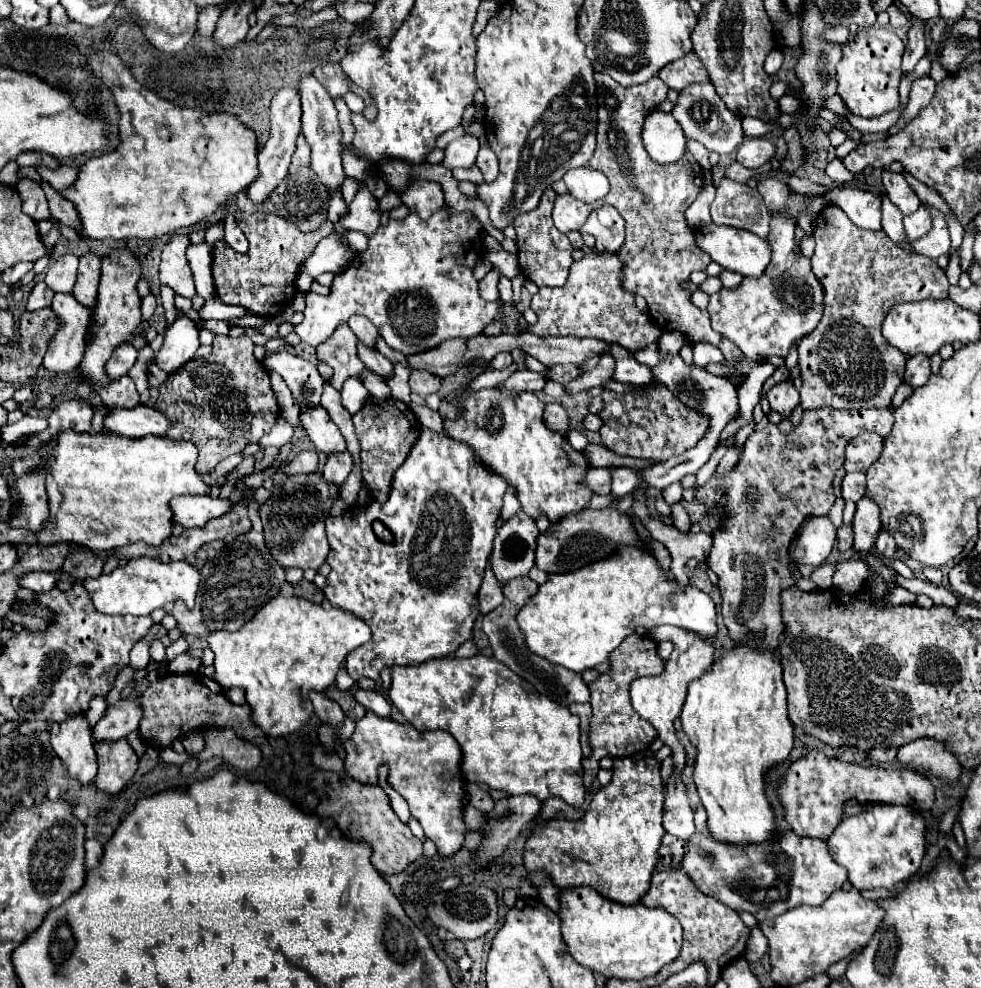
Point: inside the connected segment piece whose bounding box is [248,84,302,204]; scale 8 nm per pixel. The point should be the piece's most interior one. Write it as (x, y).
(285, 111)

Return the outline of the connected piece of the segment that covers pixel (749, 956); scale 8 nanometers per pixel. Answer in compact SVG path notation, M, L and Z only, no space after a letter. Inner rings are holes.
M759 925L755 926L751 932L747 941L745 950L745 958L748 962L760 962L768 950L768 944L766 944L766 937L760 930Z

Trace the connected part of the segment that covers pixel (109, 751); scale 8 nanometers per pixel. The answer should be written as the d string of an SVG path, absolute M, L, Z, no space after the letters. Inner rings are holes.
M126 738L114 742L100 740L94 746L98 754L96 786L106 794L118 794L138 770L138 756Z

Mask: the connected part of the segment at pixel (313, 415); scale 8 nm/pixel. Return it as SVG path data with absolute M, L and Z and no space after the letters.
M320 404L306 406L300 412L300 424L320 454L328 456L328 454L346 450L346 444L344 444L344 438L342 438L338 426L330 420L328 410L322 408Z

